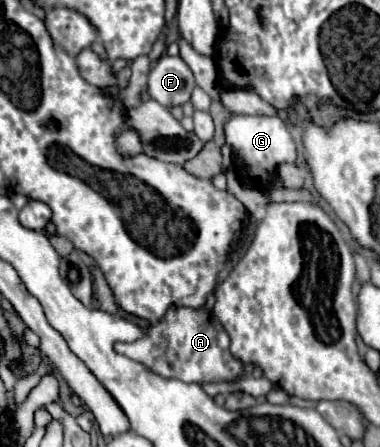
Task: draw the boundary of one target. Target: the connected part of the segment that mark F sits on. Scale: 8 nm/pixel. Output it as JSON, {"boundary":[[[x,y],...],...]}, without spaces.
{"boundary":[[[162,55],[148,75],[148,95],[160,105],[184,105],[190,101],[194,89],[194,77],[188,65],[180,57]]]}

